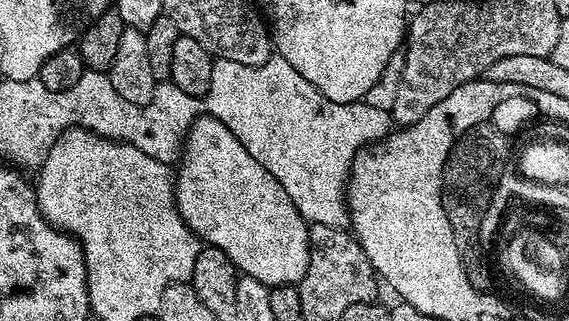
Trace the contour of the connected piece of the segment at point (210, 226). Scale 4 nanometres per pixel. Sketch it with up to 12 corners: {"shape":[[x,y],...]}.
{"shape":[[193,119],[177,210],[244,277],[297,286],[310,223],[223,120]]}

